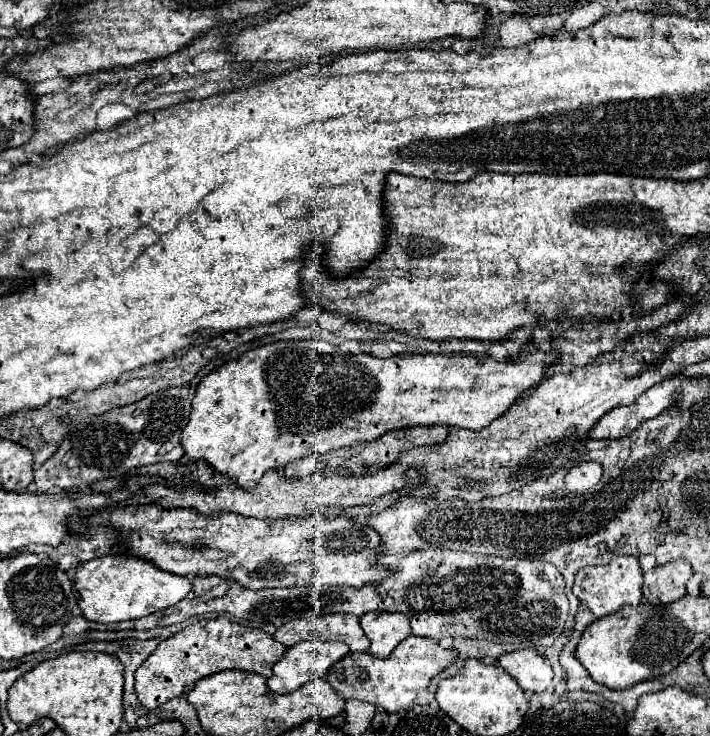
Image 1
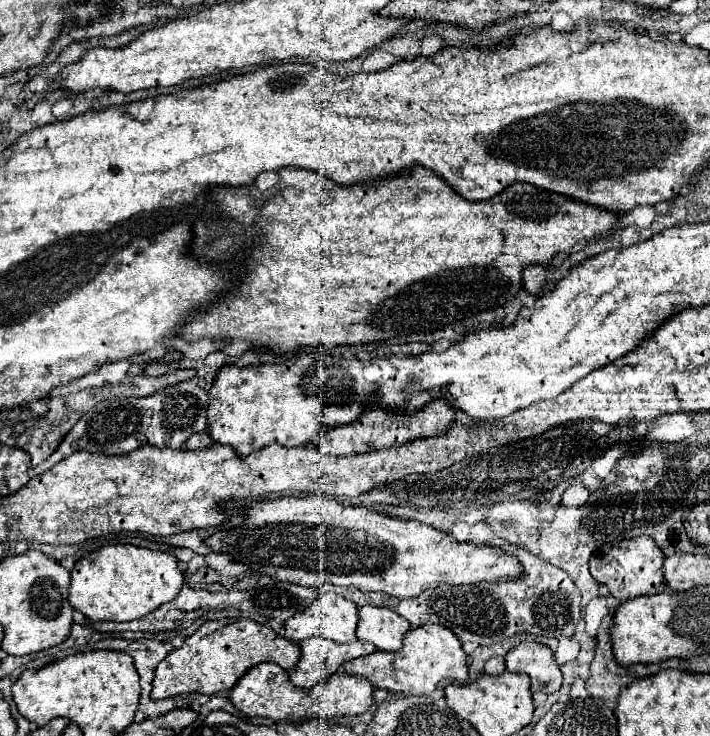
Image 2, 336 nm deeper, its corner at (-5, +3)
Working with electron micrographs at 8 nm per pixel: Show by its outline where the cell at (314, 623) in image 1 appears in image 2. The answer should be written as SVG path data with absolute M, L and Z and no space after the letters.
M324 593L310 609L294 615L284 625L284 637L300 643L306 637L320 635L336 643L356 641L358 607L354 601L334 593Z

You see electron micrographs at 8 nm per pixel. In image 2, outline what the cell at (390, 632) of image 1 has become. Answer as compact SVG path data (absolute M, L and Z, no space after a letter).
M360 607L356 635L360 641L372 643L380 651L400 651L404 633L408 629L410 623L388 607Z

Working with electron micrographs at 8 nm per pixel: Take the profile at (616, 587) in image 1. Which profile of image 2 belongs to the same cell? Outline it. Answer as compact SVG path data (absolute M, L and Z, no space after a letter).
M634 537L614 545L602 545L590 559L590 573L600 583L606 585L610 595L618 601L628 601L638 595L654 595L662 589L664 555L652 537Z

